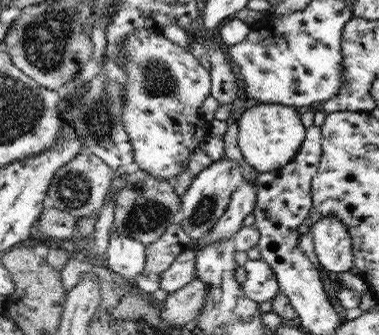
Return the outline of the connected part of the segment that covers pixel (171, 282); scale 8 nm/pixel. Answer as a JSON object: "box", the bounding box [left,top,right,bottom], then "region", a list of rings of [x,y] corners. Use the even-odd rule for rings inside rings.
{"box":[160,250,197,295],"region":[[[193,250],[180,253],[170,267],[162,273],[160,290],[165,291],[167,295],[181,290],[192,282],[197,275],[196,255]]]}

